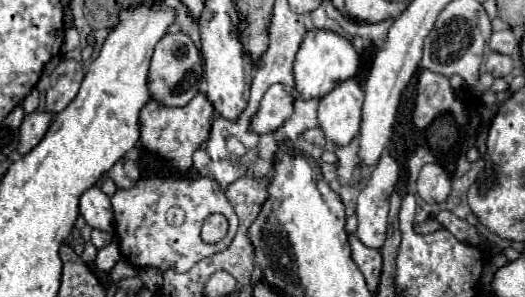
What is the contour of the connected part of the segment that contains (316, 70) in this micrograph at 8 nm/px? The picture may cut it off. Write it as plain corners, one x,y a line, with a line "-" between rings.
309,30
295,58
295,94
301,100
313,100
313,98
319,100
335,86
339,86
343,80
353,78
357,74
357,68
359,68
359,54
355,52
349,40
329,30

